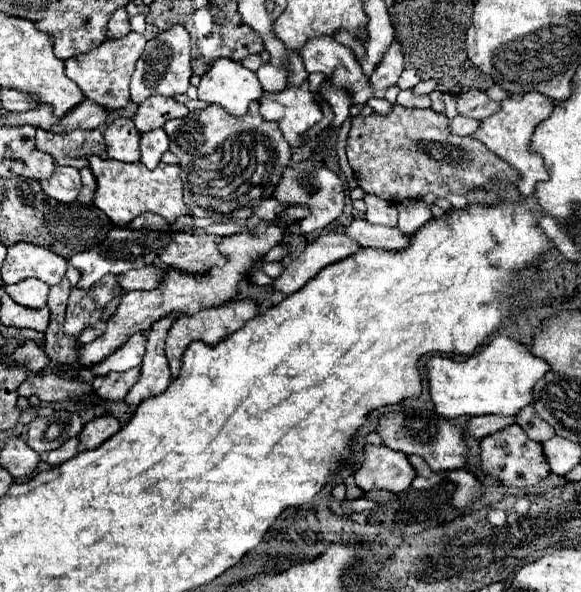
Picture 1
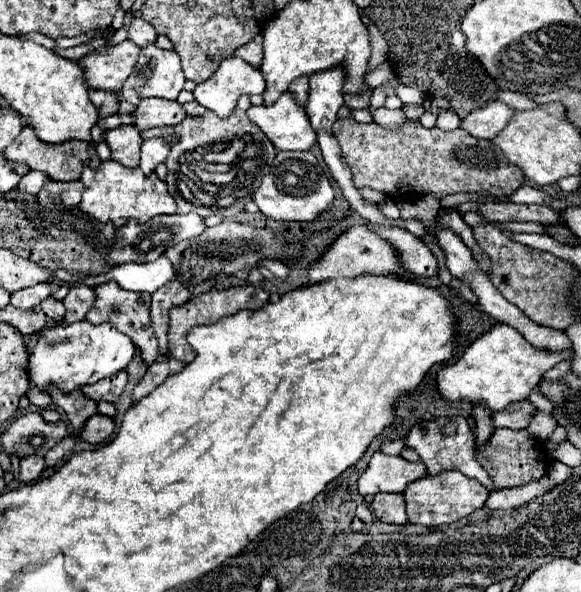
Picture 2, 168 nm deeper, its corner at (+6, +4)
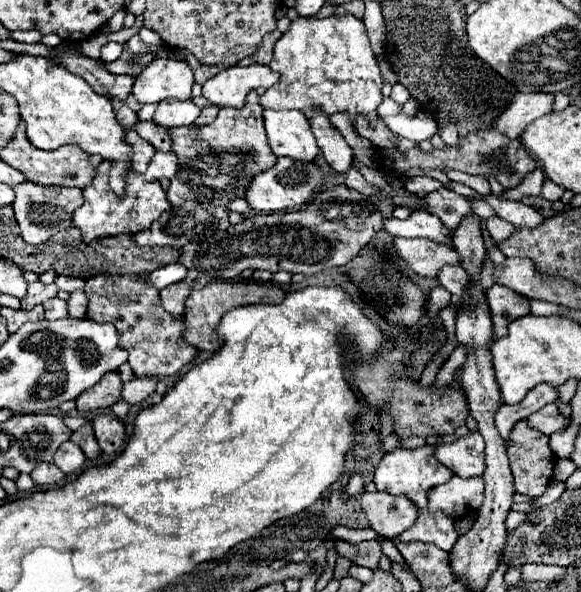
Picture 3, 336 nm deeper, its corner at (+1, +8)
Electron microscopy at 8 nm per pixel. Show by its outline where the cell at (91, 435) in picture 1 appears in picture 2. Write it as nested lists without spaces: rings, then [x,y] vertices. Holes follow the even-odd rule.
[[[94,414],[82,430],[82,440],[90,444],[102,444],[114,434],[114,420],[102,414]]]

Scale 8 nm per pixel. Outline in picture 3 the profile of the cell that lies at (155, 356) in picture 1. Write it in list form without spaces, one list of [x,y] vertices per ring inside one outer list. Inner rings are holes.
[[[177,282],[177,284],[171,284],[169,288],[161,290],[163,308],[173,316],[181,316],[183,304],[185,304],[185,298],[189,296],[189,292],[191,292],[191,288],[187,286],[187,282]]]

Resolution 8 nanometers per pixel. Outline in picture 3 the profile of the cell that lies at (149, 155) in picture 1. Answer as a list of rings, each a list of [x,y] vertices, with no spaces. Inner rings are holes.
[[[157,150],[153,154],[153,160],[149,162],[145,178],[147,180],[173,178],[175,170],[177,170],[177,156],[175,156],[175,152],[161,152],[161,150]]]

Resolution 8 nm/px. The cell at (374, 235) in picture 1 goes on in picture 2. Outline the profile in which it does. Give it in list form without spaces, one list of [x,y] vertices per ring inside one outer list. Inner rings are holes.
[[[374,228],[374,230],[380,232],[380,236],[384,236],[384,240],[388,240],[398,250],[398,256],[406,272],[426,278],[438,276],[438,260],[422,240],[418,240],[410,232],[400,232],[400,228]]]

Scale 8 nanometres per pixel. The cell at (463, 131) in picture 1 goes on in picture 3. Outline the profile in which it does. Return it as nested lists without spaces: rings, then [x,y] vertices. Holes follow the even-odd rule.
[[[541,92],[517,94],[509,102],[509,108],[505,108],[501,116],[497,116],[497,124],[493,124],[493,130],[501,132],[503,136],[517,138],[525,128],[525,124],[547,114],[551,110],[551,104],[553,104],[553,94],[541,94]]]

